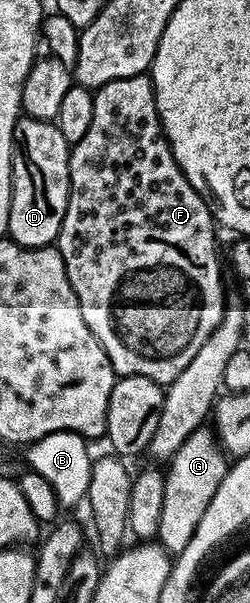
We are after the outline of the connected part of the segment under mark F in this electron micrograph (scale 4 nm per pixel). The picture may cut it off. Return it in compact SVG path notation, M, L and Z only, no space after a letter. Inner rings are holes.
M148 76L115 79L111 83L100 85L93 93L93 102L95 111L91 115L91 127L87 130L87 135L83 135L83 139L79 139L79 143L69 150L69 198L55 247L61 253L67 279L79 299L83 319L87 319L87 327L91 327L95 339L99 339L103 351L109 356L114 374L121 377L146 377L158 383L168 383L181 374L183 367L187 367L187 363L191 363L195 355L199 355L199 347L207 343L211 331L219 327L221 317L225 314L227 296L225 297L225 289L221 286L221 261L217 258L218 230L215 228L215 218L210 202L197 193L195 187L191 187L187 175L183 175L171 151L159 119L153 82Z

